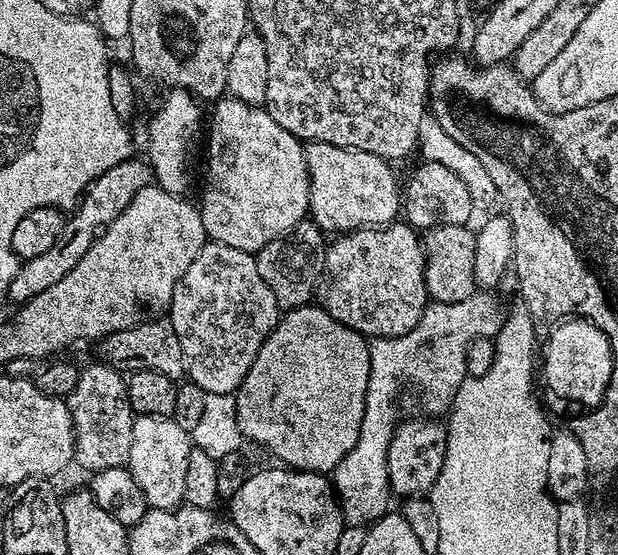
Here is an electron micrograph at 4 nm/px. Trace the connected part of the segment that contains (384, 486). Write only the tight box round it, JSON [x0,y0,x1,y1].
[333,293,505,528]

